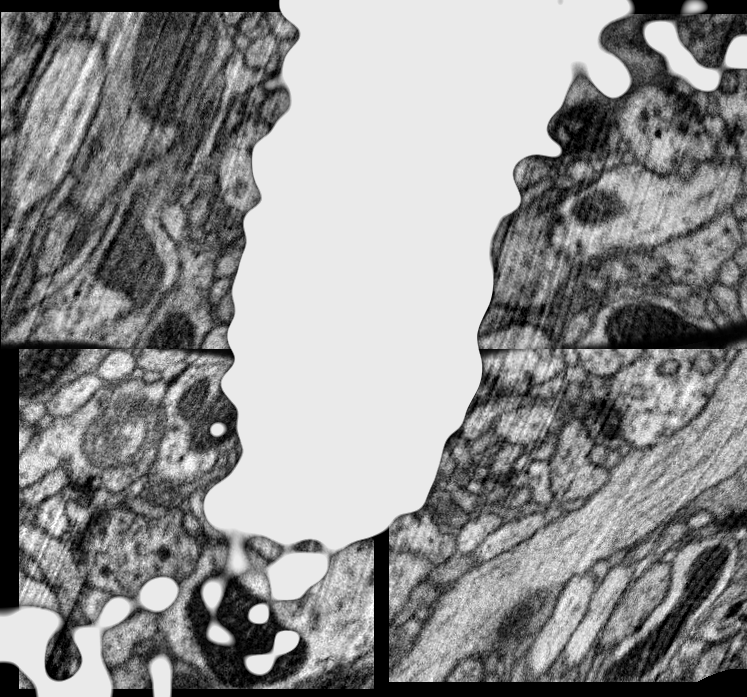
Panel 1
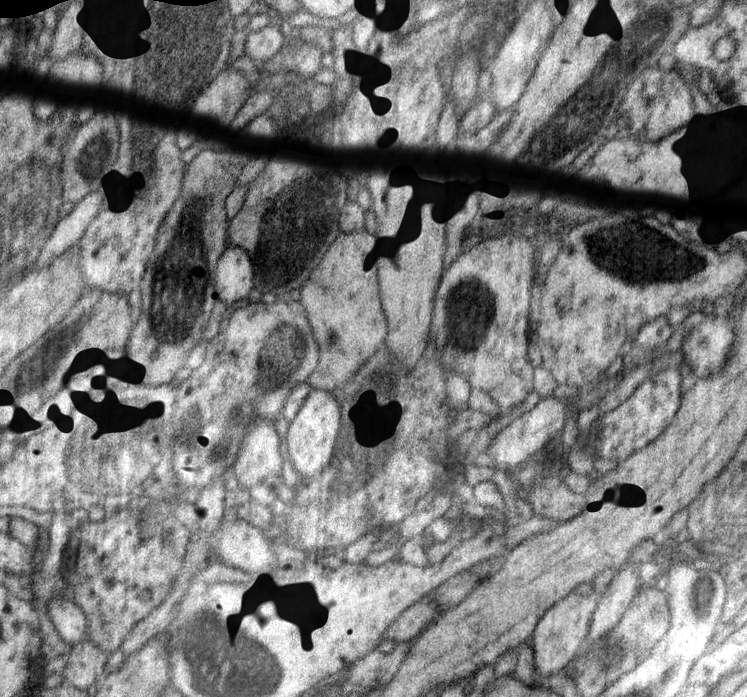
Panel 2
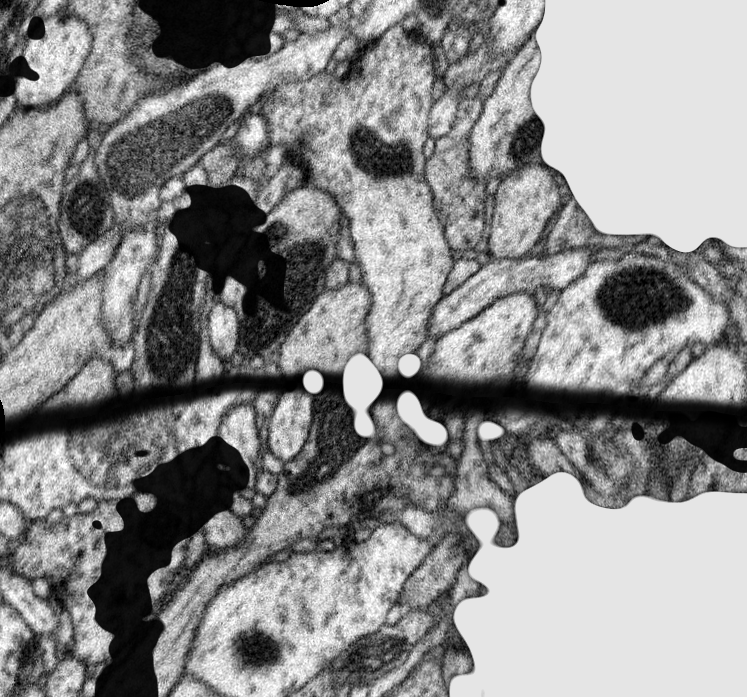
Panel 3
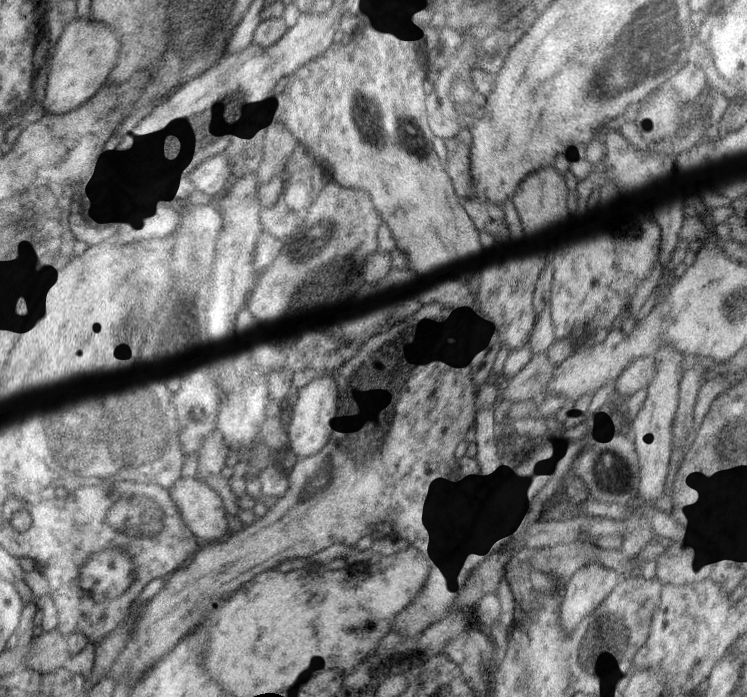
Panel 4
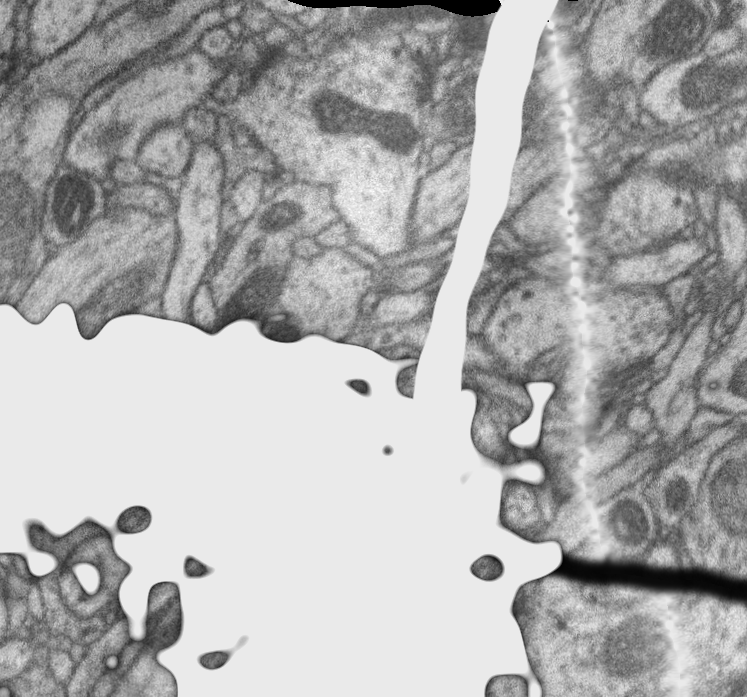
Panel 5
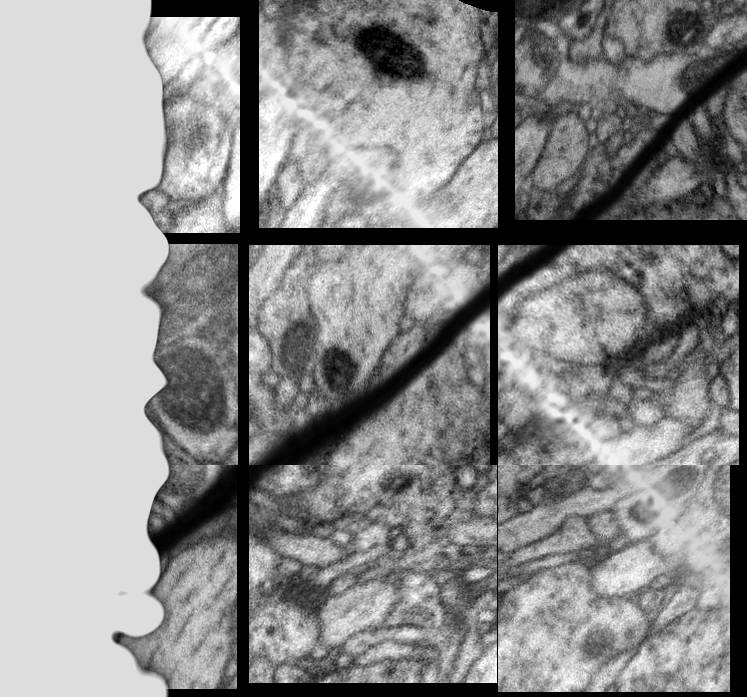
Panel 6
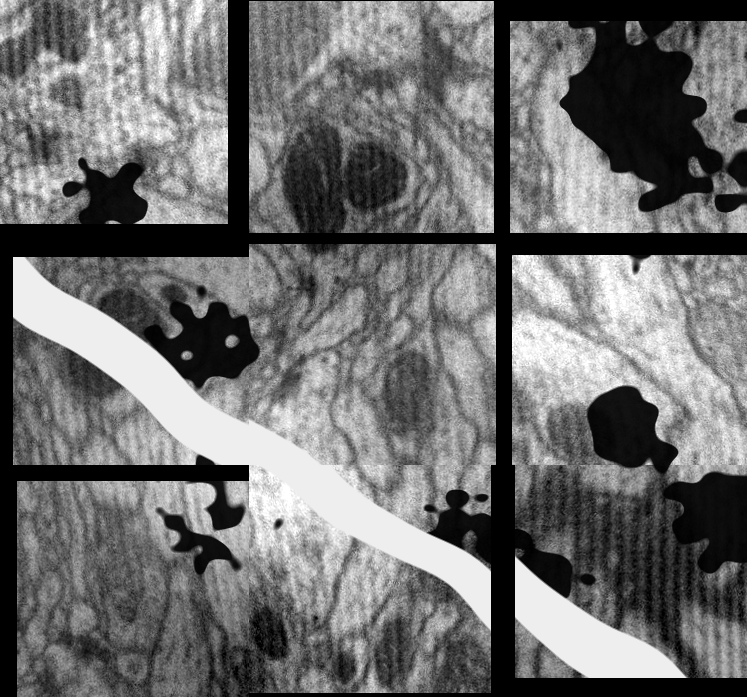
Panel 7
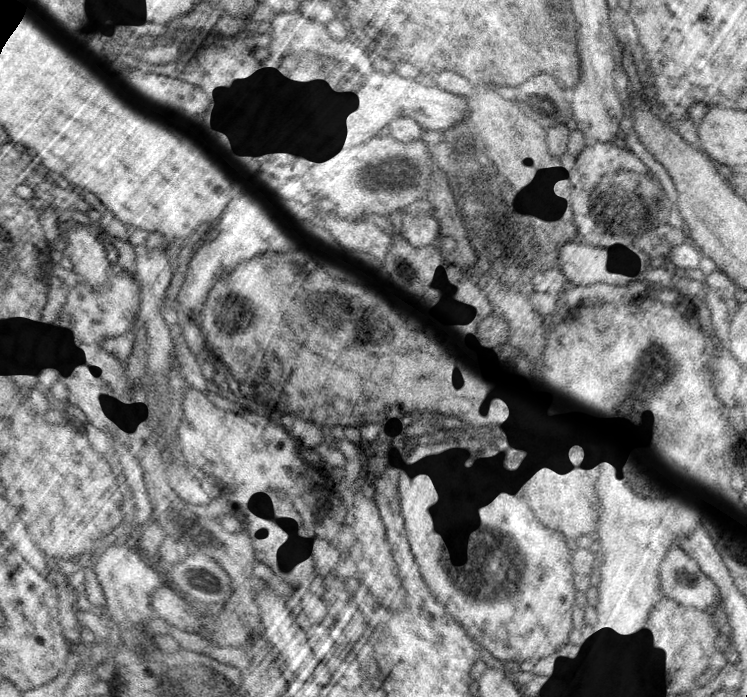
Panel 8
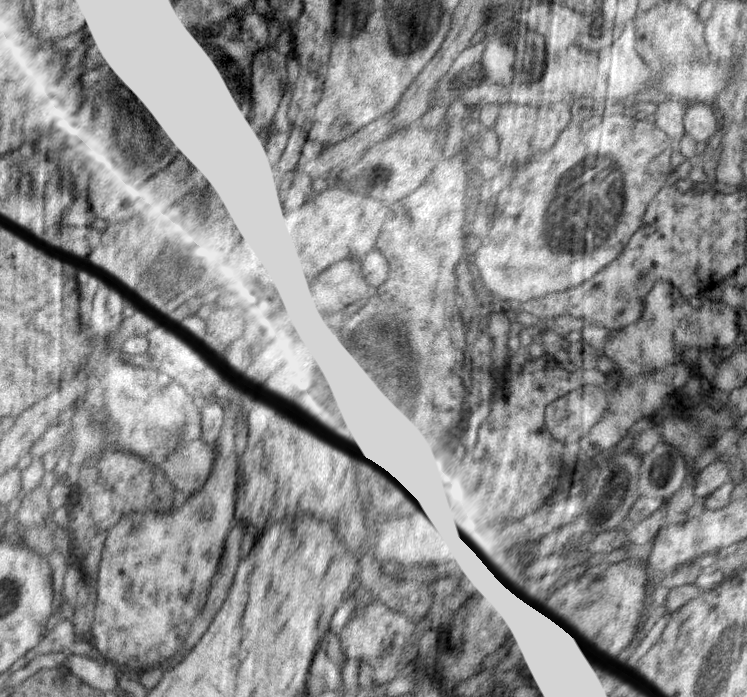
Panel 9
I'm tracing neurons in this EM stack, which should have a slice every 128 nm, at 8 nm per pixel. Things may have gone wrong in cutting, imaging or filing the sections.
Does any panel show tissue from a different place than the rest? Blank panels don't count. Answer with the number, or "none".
7

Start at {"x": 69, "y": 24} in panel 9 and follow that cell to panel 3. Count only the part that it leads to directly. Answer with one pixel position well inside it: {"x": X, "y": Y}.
{"x": 56, "y": 50}

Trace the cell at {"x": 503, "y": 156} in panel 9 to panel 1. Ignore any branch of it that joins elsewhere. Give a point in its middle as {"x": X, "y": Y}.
{"x": 529, "y": 271}

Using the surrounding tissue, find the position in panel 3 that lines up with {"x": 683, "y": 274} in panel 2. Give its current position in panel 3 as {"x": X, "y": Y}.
{"x": 680, "y": 313}

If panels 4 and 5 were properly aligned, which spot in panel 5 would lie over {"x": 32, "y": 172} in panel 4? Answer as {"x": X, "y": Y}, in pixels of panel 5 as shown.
{"x": 5, "y": 152}

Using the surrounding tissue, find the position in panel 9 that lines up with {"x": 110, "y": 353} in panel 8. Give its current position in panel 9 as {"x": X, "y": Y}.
{"x": 440, "y": 620}

